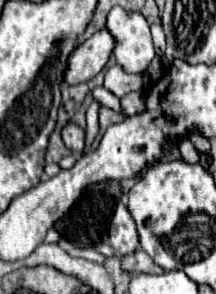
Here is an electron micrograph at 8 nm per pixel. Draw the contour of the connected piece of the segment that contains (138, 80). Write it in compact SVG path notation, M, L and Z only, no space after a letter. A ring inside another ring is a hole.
M113 66L107 70L105 74L105 84L103 84L109 92L113 92L117 98L129 94L129 92L137 92L143 88L143 76L137 74L129 74L125 72L121 66Z

